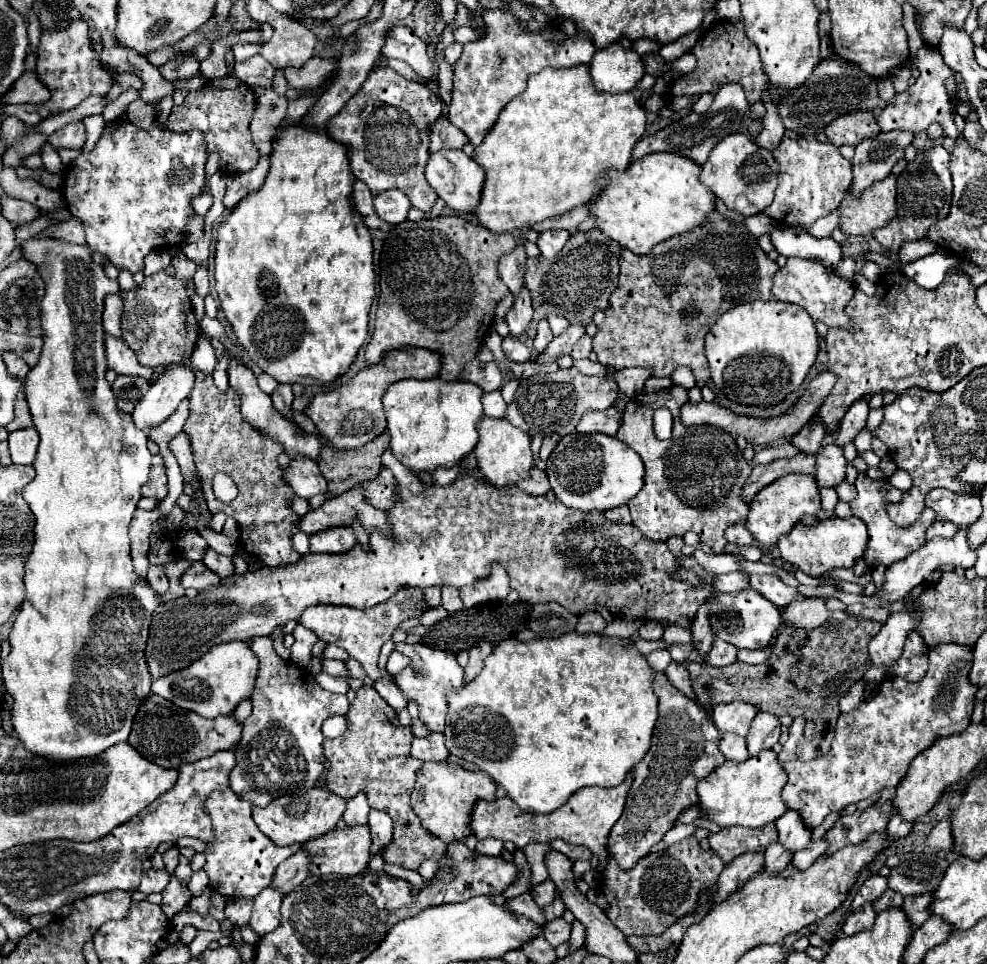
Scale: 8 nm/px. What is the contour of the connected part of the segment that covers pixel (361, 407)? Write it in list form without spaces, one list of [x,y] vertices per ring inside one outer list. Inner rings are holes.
[[[408,345],[398,347],[388,351],[382,363],[358,371],[346,385],[328,393],[318,393],[304,413],[316,423],[320,437],[324,437],[332,447],[336,449],[362,447],[364,443],[378,437],[386,429],[386,415],[380,399],[388,385],[402,379],[432,379],[438,375],[438,371],[440,371],[440,357],[434,351],[416,349]]]

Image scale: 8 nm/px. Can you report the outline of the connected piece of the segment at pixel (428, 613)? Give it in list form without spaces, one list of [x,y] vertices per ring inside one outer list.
[[[434,607],[434,609],[426,609],[424,613],[422,613],[422,625],[426,625],[426,627],[432,627],[434,623],[438,623],[438,621],[442,621],[442,619],[446,619],[450,613],[444,609],[444,607]]]

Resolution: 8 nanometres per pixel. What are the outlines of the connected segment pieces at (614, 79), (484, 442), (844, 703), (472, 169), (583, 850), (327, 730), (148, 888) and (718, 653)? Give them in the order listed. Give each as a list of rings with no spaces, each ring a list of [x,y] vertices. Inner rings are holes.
[[[612,43],[606,49],[598,49],[590,61],[590,77],[600,93],[626,93],[636,87],[644,67],[640,57],[632,49],[622,49]]]
[[[488,417],[480,421],[478,431],[480,431],[480,441],[474,453],[478,459],[478,469],[484,473],[488,483],[502,487],[502,485],[516,485],[518,481],[528,479],[534,461],[530,451],[530,437],[524,431],[512,427],[506,419],[488,419]]]
[[[863,681],[856,682],[842,699],[839,701],[839,708],[842,713],[849,713],[854,710],[864,699],[865,684]]]
[[[442,149],[442,151],[430,153],[428,163],[426,163],[426,179],[432,185],[432,189],[438,193],[438,197],[446,201],[448,207],[462,211],[462,213],[470,213],[470,211],[474,211],[474,207],[480,201],[480,189],[484,183],[484,169],[478,167],[478,163],[462,151]]]
[[[560,839],[552,841],[550,847],[558,853],[564,853],[570,861],[578,861],[578,859],[592,859],[592,851],[588,847],[582,847],[582,845],[570,845],[570,843],[564,843]]]
[[[335,715],[326,719],[322,725],[322,733],[326,739],[337,738],[348,728],[345,716]]]
[[[148,869],[142,875],[142,883],[138,887],[138,891],[142,891],[144,895],[152,895],[152,893],[160,893],[166,885],[168,885],[168,873],[166,871],[154,871]]]
[[[716,639],[710,653],[704,655],[704,663],[714,665],[714,667],[724,667],[736,661],[736,647],[730,647],[730,643]]]

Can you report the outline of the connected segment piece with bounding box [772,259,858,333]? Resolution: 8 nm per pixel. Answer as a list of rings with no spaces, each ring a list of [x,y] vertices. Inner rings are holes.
[[[788,259],[788,263],[774,277],[772,293],[774,293],[774,299],[778,299],[778,301],[794,303],[794,305],[806,309],[814,321],[822,321],[828,327],[848,329],[850,333],[858,331],[856,323],[844,311],[854,295],[854,285],[850,281],[842,281],[832,269],[826,269],[818,261]]]

